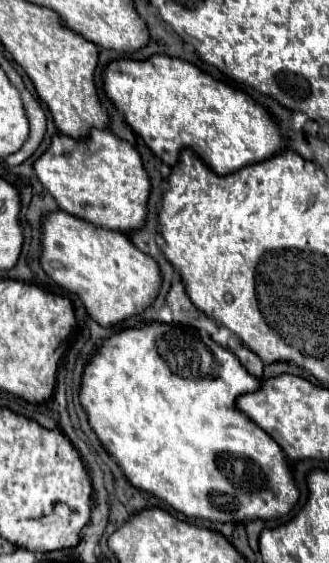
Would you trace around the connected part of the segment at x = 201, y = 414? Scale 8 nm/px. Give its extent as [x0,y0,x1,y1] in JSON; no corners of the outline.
[81,322,299,524]

